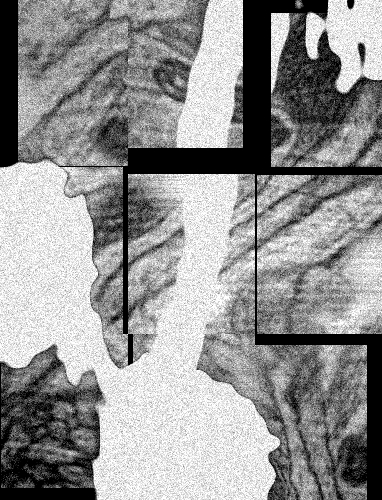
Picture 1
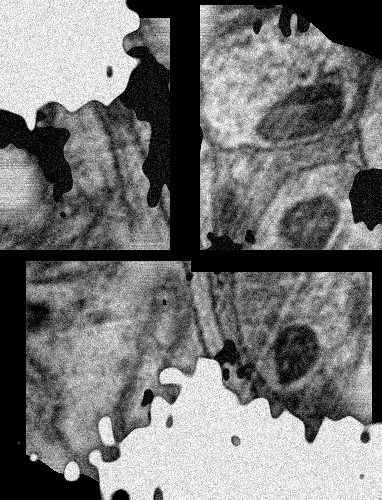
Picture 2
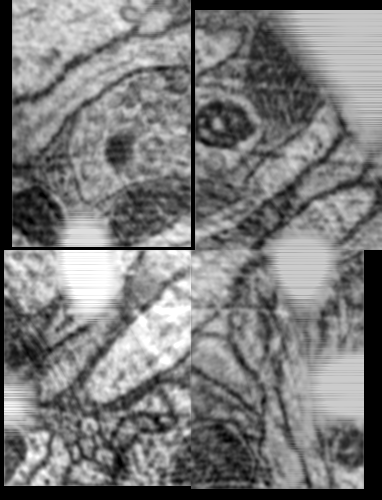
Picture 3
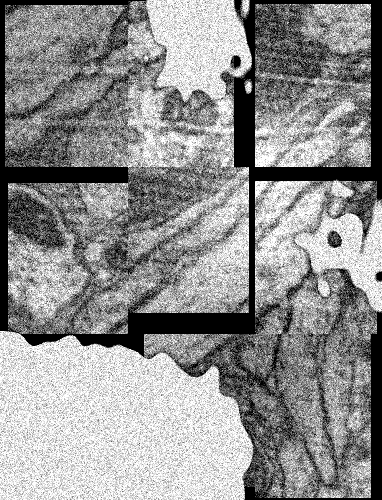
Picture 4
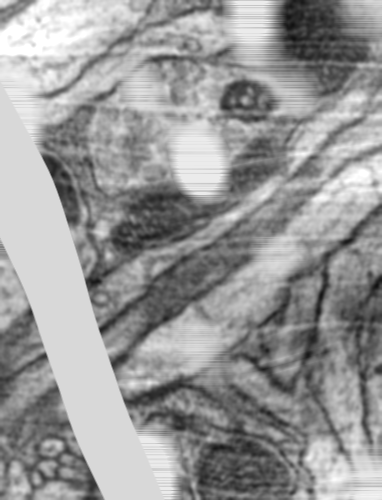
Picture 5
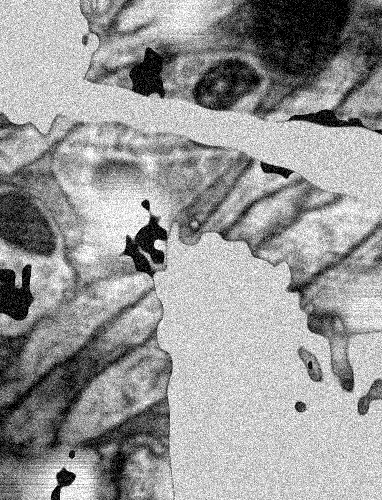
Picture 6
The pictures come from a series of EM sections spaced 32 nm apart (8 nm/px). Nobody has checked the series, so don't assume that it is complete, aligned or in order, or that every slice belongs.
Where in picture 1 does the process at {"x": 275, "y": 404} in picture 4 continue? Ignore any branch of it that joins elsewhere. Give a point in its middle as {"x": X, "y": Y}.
{"x": 232, "y": 359}

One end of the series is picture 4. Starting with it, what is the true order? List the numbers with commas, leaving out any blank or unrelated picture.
4, 5, 3, 1, 6, 2

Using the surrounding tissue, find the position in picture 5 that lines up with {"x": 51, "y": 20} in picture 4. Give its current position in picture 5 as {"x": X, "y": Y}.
{"x": 79, "y": 4}

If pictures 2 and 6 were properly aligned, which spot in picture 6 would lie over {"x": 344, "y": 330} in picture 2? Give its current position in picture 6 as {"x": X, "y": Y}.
{"x": 183, "y": 59}

